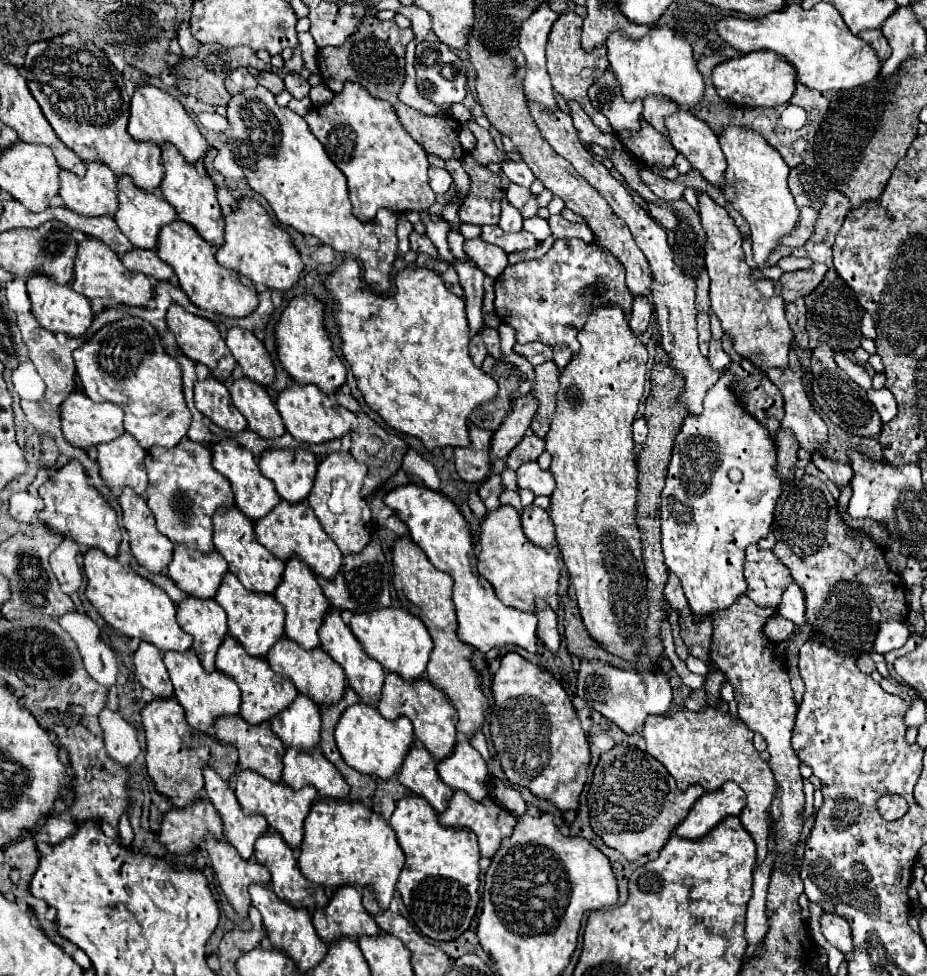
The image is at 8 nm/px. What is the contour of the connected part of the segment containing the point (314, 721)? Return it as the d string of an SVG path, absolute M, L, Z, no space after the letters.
M298 693L298 697L284 709L284 713L278 713L272 721L272 731L284 741L284 745L292 747L316 747L320 741L320 707L310 699Z

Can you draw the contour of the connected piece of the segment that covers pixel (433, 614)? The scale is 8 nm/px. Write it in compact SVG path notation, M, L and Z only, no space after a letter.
M410 537L400 539L394 545L392 555L394 555L394 587L398 591L398 597L402 591L406 599L404 607L410 613L416 613L424 621L434 641L434 649L430 653L430 661L426 669L426 679L432 681L436 687L440 687L448 695L448 699L454 703L460 715L458 731L470 739L478 731L482 731L488 699L480 687L480 675L476 673L470 657L466 653L460 653L460 647L464 647L464 643L456 637L456 609L452 603L452 577L436 569L426 557L426 553L422 553L422 549L416 543L412 543Z

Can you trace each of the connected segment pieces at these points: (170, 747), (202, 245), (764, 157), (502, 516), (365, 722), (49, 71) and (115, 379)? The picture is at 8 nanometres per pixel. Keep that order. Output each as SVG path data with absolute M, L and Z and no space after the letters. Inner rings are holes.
M156 697L142 709L142 725L146 733L146 769L148 775L154 779L158 793L172 799L174 807L186 807L192 801L200 797L200 791L204 787L202 767L208 763L212 765L222 779L230 779L236 765L238 765L238 753L236 747L228 743L220 743L210 733L196 733L184 717L184 709L180 709L180 703L174 697ZM228 755L230 755L230 767L228 767Z
M172 221L160 229L158 237L158 255L162 261L166 261L174 273L178 275L180 287L186 291L186 295L192 299L202 309L224 313L226 317L244 317L252 313L258 305L258 293L252 281L248 277L240 277L238 273L232 273L224 269L216 257L214 257L214 247L204 241L194 227L190 227L186 221Z
M738 127L724 129L720 133L720 145L728 161L726 181L722 191L728 201L732 201L734 209L742 213L752 231L752 251L758 269L768 269L768 257L782 247L782 239L790 235L798 227L800 211L794 205L794 197L788 191L786 179L790 167L782 159L782 155L768 145L758 133L744 131Z
M498 507L496 511L490 511L482 523L482 535L480 535L480 553L478 553L478 571L482 577L486 577L496 595L502 603L512 605L520 611L534 613L536 599L544 599L554 611L560 607L560 595L558 595L558 581L560 581L560 565L558 557L550 555L542 547L532 545L520 525L520 513L514 507Z
M356 703L348 707L342 713L334 735L336 735L336 745L342 753L342 759L350 767L380 779L390 779L400 769L410 745L414 743L414 731L408 717L398 717L396 721L388 721L380 715L376 707L366 703Z
M78 33L36 41L28 47L24 77L56 135L82 161L90 163L100 159L116 175L130 175L144 191L154 191L160 185L164 177L160 147L152 145L152 141L132 141L126 131L130 95L126 93L122 75L108 61L104 51L84 41Z
M126 315L120 321L104 325L94 337L90 337L82 347L74 351L74 363L76 373L84 383L84 393L96 403L112 401L120 405L124 411L124 429L132 433L144 449L150 449L152 445L174 447L188 433L192 413L184 401L180 363L176 361L176 357L168 355L162 337L148 321L134 315Z

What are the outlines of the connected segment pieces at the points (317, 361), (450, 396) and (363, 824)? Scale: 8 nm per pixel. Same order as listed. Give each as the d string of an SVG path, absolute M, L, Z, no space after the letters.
M310 293L290 299L284 313L276 323L276 349L282 367L298 383L314 383L324 393L334 393L346 381L346 365L342 357L334 351L330 333L326 331L326 309L320 299Z
M346 259L332 271L326 277L326 287L338 301L336 321L342 337L342 353L352 367L366 403L396 431L422 439L428 451L468 445L470 413L476 407L494 401L498 385L488 373L476 367L470 357L470 329L468 319L464 317L464 299L444 285L440 273L418 267L408 267L398 273L396 293L376 295L362 285L360 267L354 259Z
M318 799L312 803L304 821L298 867L310 881L336 889L342 885L370 887L382 909L388 909L398 875L404 867L404 851L396 841L390 823L362 801Z

